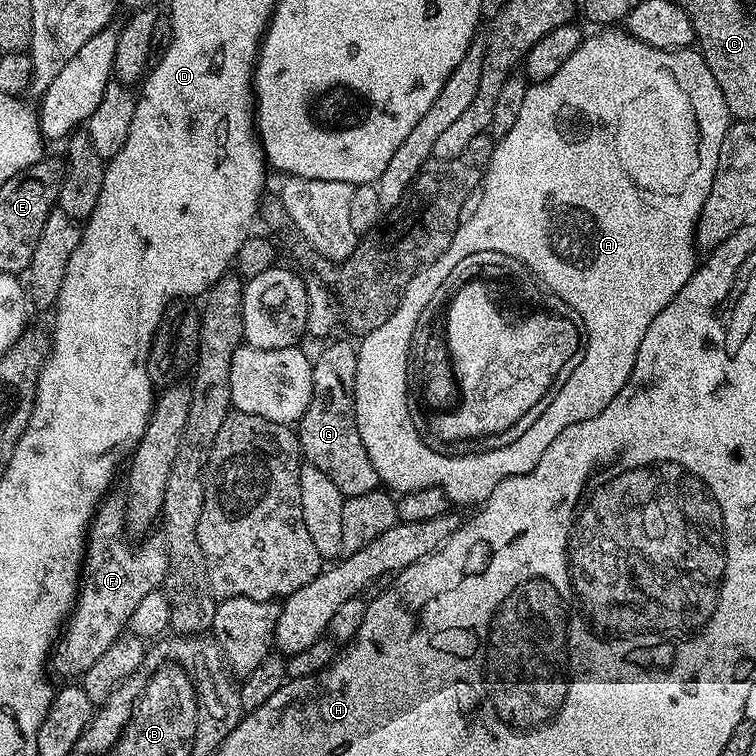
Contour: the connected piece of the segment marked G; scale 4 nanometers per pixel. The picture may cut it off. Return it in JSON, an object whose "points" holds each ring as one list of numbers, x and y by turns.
{"points":[[333,339,312,360,312,401,308,404,304,416,298,421,298,439,300,451,307,463,313,464,345,498,358,494,370,494,381,487,380,475,374,470,374,462,370,462,370,454,366,454,366,446,362,446,362,438,356,425,356,406,353,396,356,390,356,371,358,370,358,348,348,340]]}

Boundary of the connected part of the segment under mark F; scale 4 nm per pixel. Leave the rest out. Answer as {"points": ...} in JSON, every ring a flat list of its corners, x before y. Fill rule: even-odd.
{"points":[[115,494,109,495,107,498,100,501,100,507,97,508,96,514,95,514,95,516,93,516,91,525,88,529,88,535,86,537,86,547,84,549,84,558,82,561,82,579,78,585,78,591,76,594,76,603,73,604,72,611,69,612,69,614,68,614,68,619,67,619,67,621,66,621,66,623,62,629,62,635,59,637,58,643,55,645,55,648,54,648,54,664,57,664,57,666,60,667,60,672,62,675,72,676,72,677,68,677,68,678,83,677,84,672,86,670,90,670,90,666,94,666,94,662,98,662,98,658,102,658,102,654,106,654,106,650,110,650,110,646,113,644,113,642,115,642,115,640,117,640,117,638,120,637,120,635,122,635,122,633,125,631,125,628,129,625,129,622,132,619,132,614,134,612,134,609,135,609,135,607,138,606,138,602,142,602,142,598,146,598,146,594,150,594,151,592,157,591,157,589,159,589,161,587,161,585,163,585,164,575,165,575,165,573,168,572,168,555,166,554,166,550,164,549,164,541,163,541,163,539,161,539,161,537,159,535,156,535,156,536,149,535,147,538,144,538,144,539,149,538,149,540,142,541,141,544,138,545,137,548,135,548,134,545,128,544,127,538,124,537,124,532,126,533,126,525,124,522,124,502,123,502,123,499,121,499,121,497,119,495,117,495,117,496,115,496]]}

